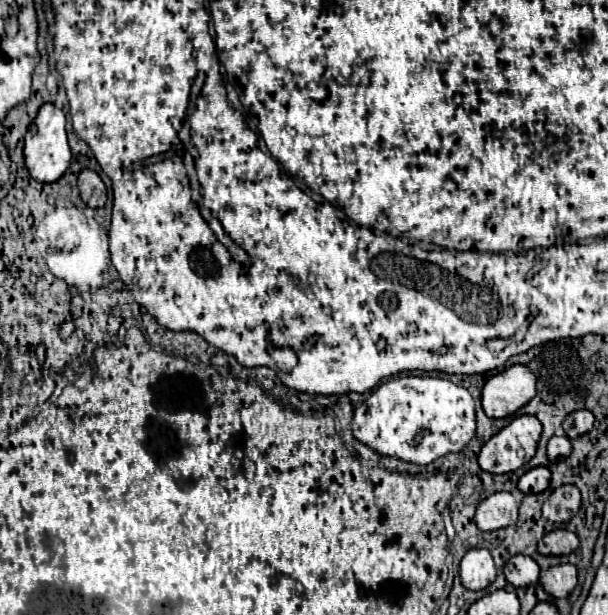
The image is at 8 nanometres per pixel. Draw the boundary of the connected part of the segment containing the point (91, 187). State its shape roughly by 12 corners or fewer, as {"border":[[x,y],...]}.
{"border":[[94,170],[78,176],[80,198],[98,208],[106,204],[106,186]]}

